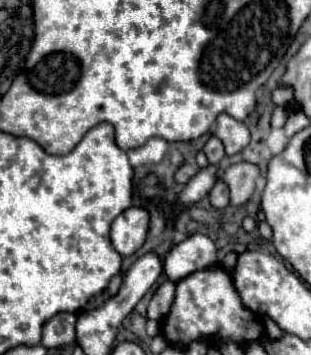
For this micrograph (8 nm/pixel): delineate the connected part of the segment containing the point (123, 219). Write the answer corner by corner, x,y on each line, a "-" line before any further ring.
130,207
114,219
110,229
110,241
122,257
128,257
142,247
146,231
148,231
148,211
142,207

